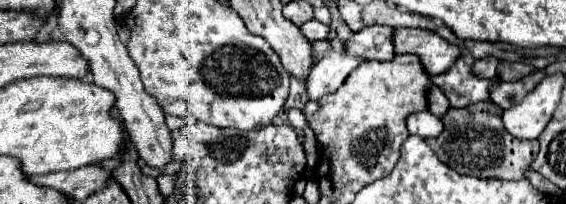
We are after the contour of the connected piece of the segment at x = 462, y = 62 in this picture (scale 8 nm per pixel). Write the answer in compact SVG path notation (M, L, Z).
M462 49L460 57L448 71L430 75L430 81L448 97L450 107L466 107L470 103L490 99L488 91L494 83L498 83L498 79L474 79L474 75L470 75L472 63L474 57L468 53L468 49Z

